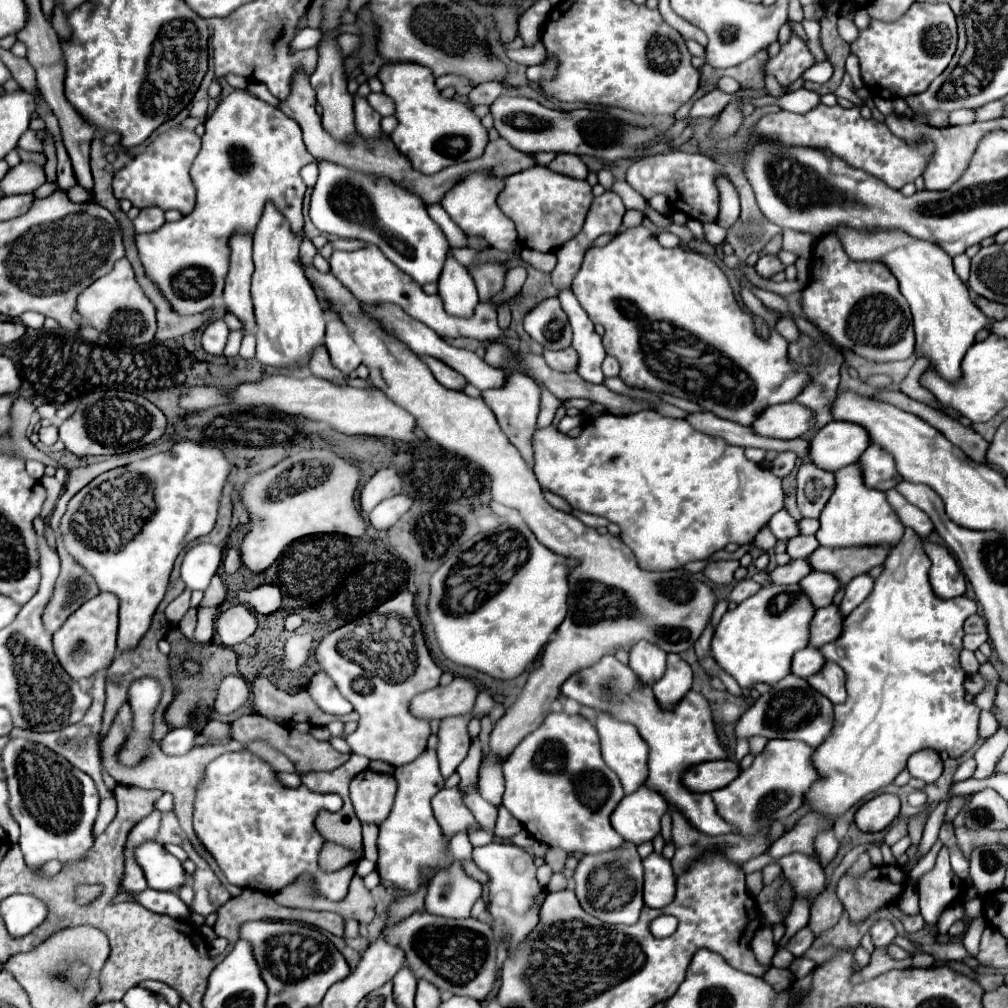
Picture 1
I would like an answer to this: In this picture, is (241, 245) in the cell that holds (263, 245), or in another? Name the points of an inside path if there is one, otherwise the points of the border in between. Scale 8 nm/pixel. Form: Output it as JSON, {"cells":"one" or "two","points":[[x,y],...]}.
{"cells":"two","points":[[252,238],[253,261],[255,270],[254,275],[251,279],[251,297],[253,302],[253,313],[255,316],[256,325]]}

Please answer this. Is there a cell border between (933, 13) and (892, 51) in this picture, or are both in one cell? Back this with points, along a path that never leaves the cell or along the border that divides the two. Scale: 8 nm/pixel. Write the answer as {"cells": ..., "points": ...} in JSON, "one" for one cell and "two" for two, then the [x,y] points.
{"cells":"one","points":[[908,29]]}

